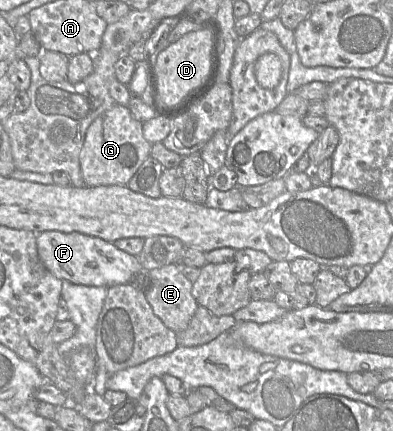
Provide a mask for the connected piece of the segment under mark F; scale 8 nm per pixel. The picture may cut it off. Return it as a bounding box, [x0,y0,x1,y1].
[36,231,143,287]

